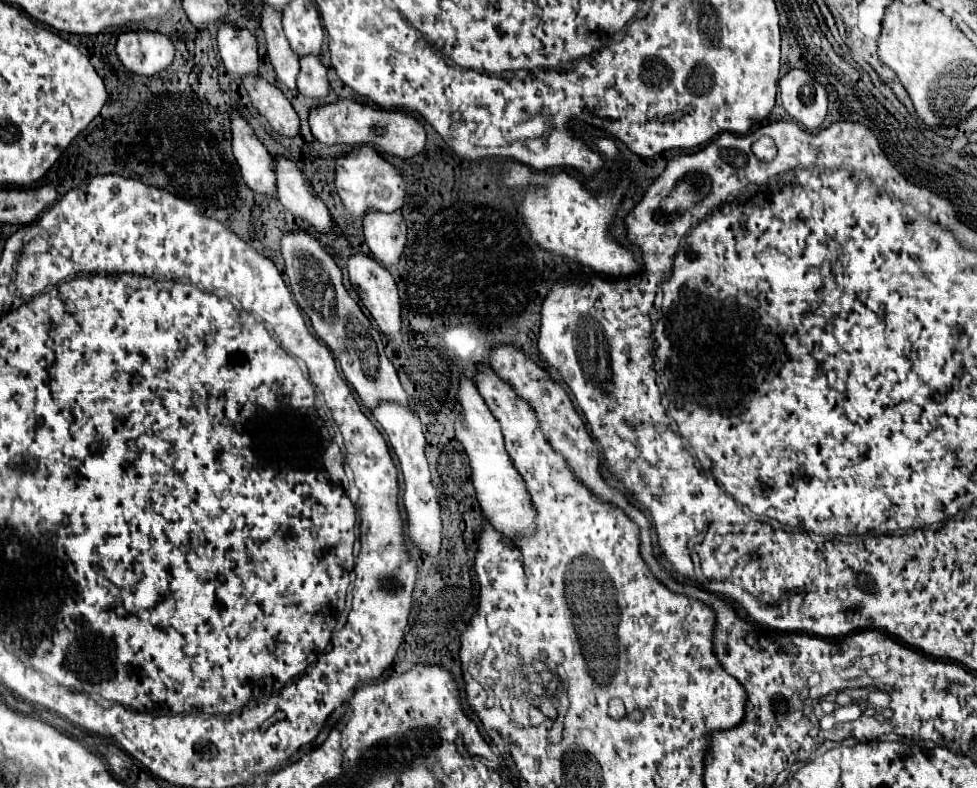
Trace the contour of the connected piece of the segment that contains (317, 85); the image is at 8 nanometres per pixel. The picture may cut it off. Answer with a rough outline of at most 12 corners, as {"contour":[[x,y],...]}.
{"contour":[[303,57],[297,77],[301,95],[323,101],[329,81],[317,57]]}

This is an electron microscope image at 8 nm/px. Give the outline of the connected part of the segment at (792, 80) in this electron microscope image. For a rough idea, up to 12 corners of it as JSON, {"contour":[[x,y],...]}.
{"contour":[[809,73],[781,81],[787,115],[809,133],[828,112],[828,94]]}

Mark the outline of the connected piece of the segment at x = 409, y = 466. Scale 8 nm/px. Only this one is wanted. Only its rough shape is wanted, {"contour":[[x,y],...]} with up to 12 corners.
{"contour":[[403,405],[373,411],[405,479],[411,545],[441,553],[441,501],[419,417]]}

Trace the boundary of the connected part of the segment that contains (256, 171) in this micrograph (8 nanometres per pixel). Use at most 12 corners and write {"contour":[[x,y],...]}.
{"contour":[[231,115],[233,155],[245,185],[277,199],[275,161],[251,125]]}

